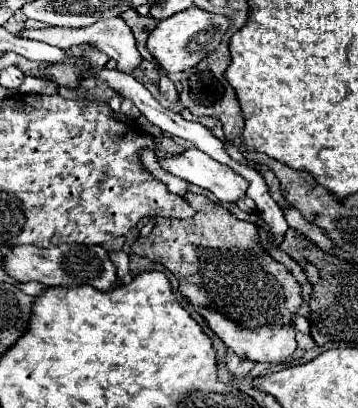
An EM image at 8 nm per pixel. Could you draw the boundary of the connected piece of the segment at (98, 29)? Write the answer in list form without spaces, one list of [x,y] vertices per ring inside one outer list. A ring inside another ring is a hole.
[[[121,17],[97,21],[95,25],[81,27],[81,29],[67,29],[67,27],[25,29],[25,31],[19,31],[17,37],[43,41],[43,43],[47,43],[47,45],[55,45],[55,47],[61,47],[61,49],[69,49],[69,47],[73,47],[73,45],[89,45],[89,47],[95,47],[95,49],[103,51],[105,55],[109,55],[111,59],[115,59],[117,65],[119,65],[119,71],[125,71],[125,73],[135,75],[135,77],[137,77],[137,71],[139,71],[139,65],[141,65],[141,55],[139,55],[139,51],[137,51],[135,37],[133,37],[131,29],[127,27],[127,23],[125,23]]]

